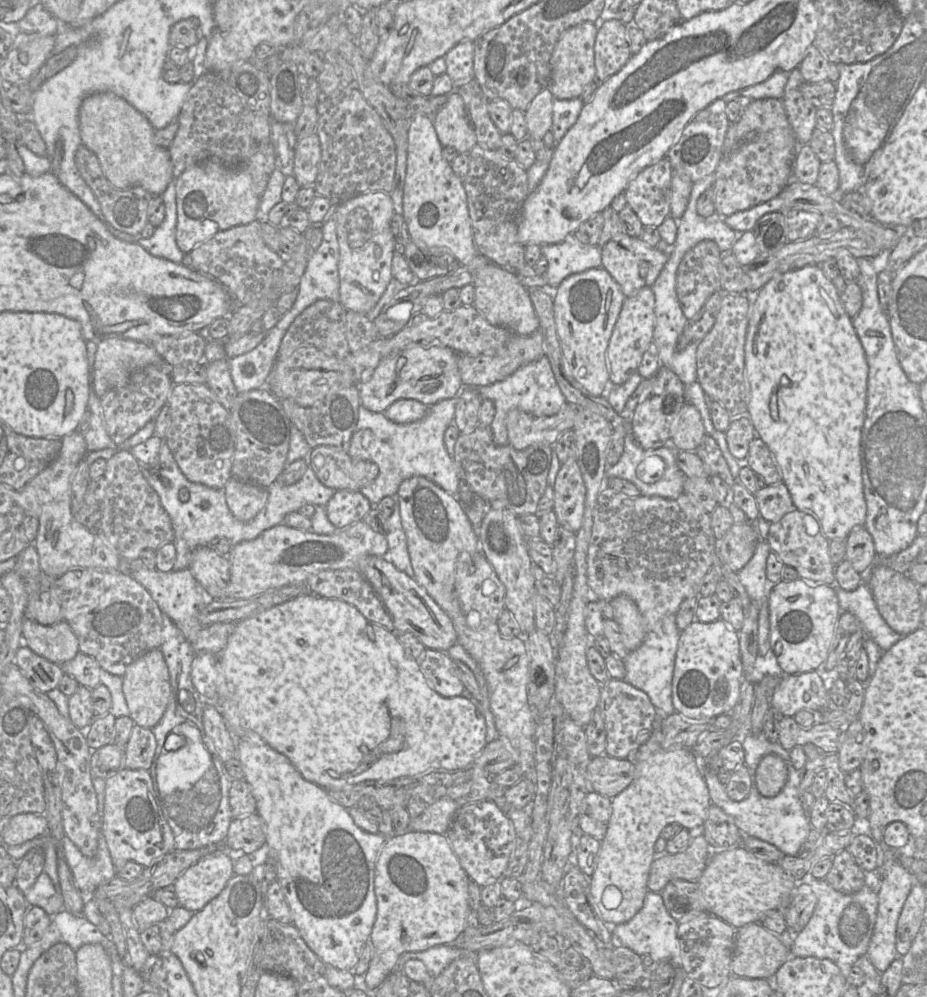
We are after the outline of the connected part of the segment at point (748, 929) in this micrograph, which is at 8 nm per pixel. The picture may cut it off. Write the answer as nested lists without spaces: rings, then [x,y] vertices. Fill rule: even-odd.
[[[752,922],[736,929],[731,975],[772,981],[779,967],[790,956],[790,948],[781,935]]]

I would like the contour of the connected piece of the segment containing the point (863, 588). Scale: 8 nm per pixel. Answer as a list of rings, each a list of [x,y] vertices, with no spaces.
[[[836,582],[831,585],[836,592],[841,612],[853,614],[866,637],[870,637],[883,652],[906,636],[895,632],[885,622],[867,583],[862,582],[853,591],[842,589]]]

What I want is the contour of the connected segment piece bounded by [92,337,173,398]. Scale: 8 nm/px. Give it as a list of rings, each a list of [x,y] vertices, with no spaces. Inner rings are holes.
[[[107,338],[97,343],[94,366],[92,371],[92,390],[101,398],[110,390],[124,387],[135,370],[155,365],[165,369],[170,375],[170,366],[156,352],[151,344],[123,338]]]

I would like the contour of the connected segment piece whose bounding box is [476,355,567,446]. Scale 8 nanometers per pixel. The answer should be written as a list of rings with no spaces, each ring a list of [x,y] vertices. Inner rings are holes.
[[[546,355],[518,368],[504,380],[476,389],[483,399],[489,399],[494,403],[495,415],[489,429],[494,443],[499,446],[508,444],[506,417],[510,410],[517,408],[537,417],[547,417],[558,413],[567,403]]]

